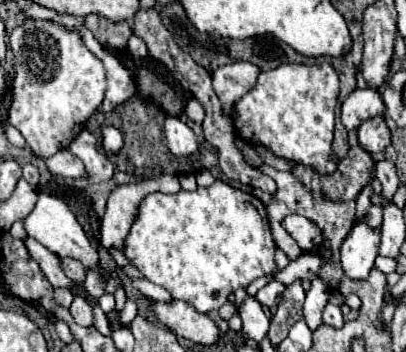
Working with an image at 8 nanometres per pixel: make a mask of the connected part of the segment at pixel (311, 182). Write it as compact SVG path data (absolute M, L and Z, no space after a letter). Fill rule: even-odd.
M361 146L351 148L331 174L319 174L305 164L293 168L293 174L297 174L305 186L327 196L329 200L355 200L359 192L373 180L373 172L375 160Z

